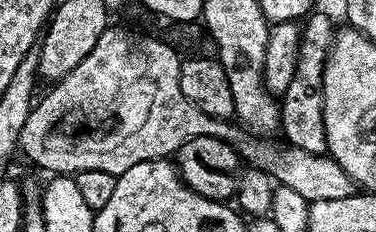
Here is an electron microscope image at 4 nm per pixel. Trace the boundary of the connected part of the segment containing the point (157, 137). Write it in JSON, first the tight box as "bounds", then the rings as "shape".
{"bounds":[18,27,357,203],"shape":[[[108,27],[93,51],[73,71],[49,88],[51,90],[43,98],[40,96],[34,102],[31,113],[21,127],[18,152],[23,152],[33,164],[48,169],[51,175],[76,175],[87,171],[118,175],[129,171],[129,167],[137,167],[137,163],[142,161],[157,161],[178,154],[189,139],[216,137],[232,145],[248,166],[267,173],[279,185],[293,187],[293,191],[297,191],[297,195],[304,197],[308,203],[345,199],[357,192],[355,181],[330,155],[292,149],[286,143],[274,145],[274,140],[260,139],[230,120],[205,115],[205,111],[185,99],[185,91],[181,91],[180,61],[180,54],[158,36],[142,37],[131,29]]]}

